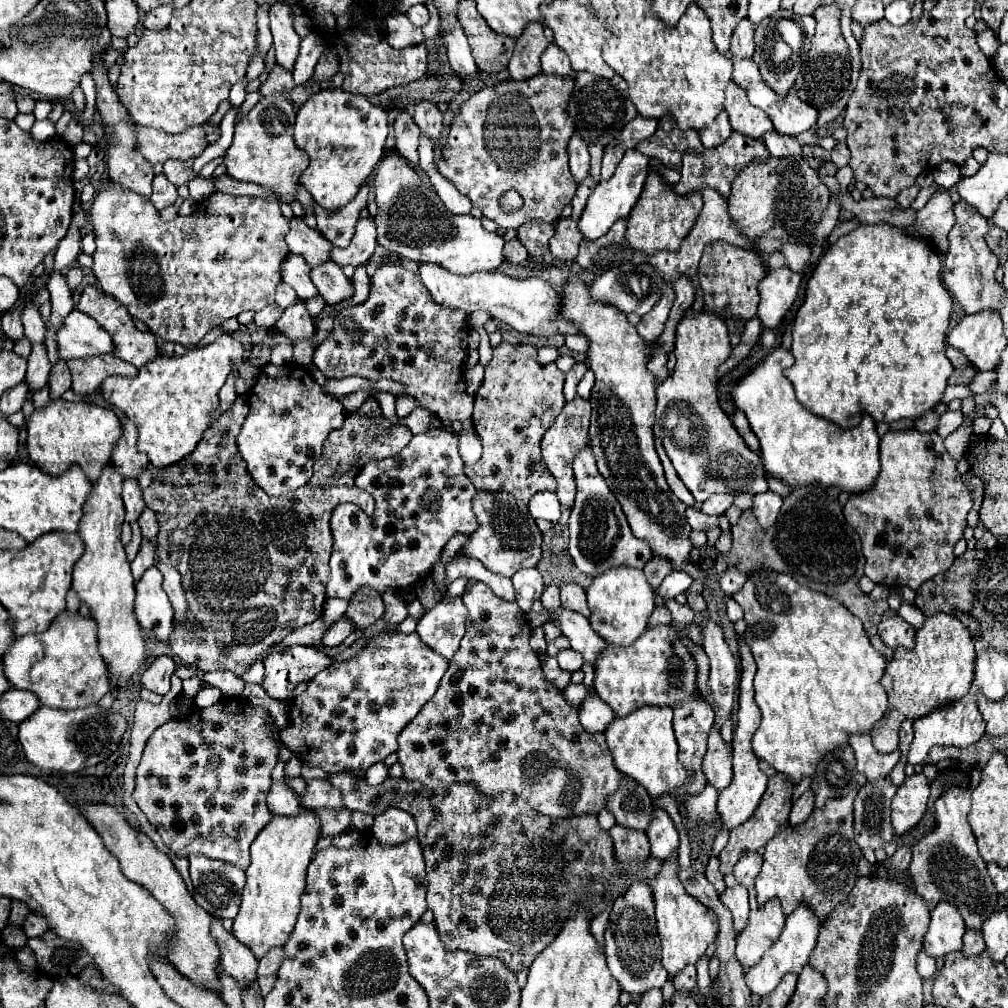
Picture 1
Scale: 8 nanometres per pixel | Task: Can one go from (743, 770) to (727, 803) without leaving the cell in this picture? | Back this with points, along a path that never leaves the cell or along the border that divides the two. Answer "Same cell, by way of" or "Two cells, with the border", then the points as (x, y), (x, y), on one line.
Same cell, by way of (733, 807), (726, 804)

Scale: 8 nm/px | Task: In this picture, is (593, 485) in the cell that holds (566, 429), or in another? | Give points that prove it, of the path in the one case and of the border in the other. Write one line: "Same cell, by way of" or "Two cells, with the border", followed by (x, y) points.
Two cells, with the border (571, 509), (577, 494), (572, 464), (577, 449), (584, 446), (588, 440)

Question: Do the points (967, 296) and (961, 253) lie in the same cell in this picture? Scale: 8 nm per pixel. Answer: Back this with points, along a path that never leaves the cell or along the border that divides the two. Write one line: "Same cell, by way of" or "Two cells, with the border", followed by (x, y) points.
Same cell, by way of (961, 275)

